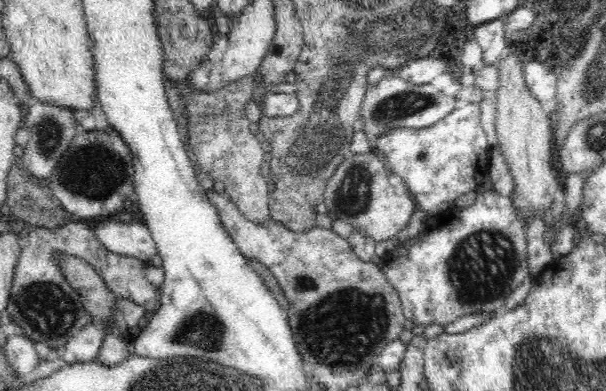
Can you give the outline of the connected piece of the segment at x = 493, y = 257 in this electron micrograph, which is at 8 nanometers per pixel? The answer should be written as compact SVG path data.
M493 199L493 201L473 201L473 204L469 205L469 207L457 209L457 215L459 215L459 217L445 217L445 212L441 211L440 213L427 217L425 222L422 223L417 235L401 241L395 249L386 254L381 260L380 267L383 267L385 277L400 295L404 317L407 320L411 320L415 326L437 324L444 327L464 315L474 313L482 314L484 312L492 314L503 310L505 299L507 299L507 297L511 295L511 292L515 291L515 289L523 283L523 279L527 277L527 236L525 236L525 220L522 220L520 215L517 214L516 208L513 207L513 201L497 201L497 199Z

